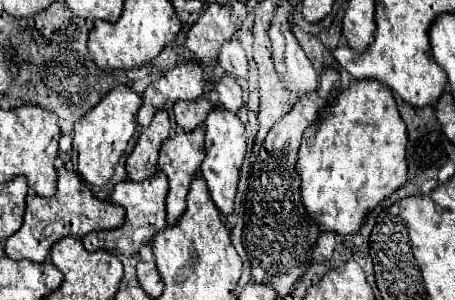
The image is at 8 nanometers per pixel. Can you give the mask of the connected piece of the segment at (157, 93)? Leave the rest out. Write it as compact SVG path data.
M179 60L167 74L147 86L143 92L143 104L137 114L139 126L149 126L157 110L165 102L177 100L197 100L203 94L203 70L197 62Z

